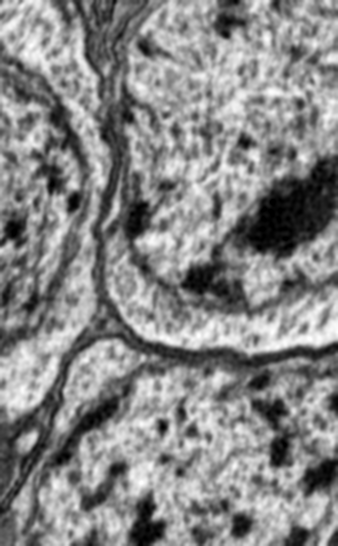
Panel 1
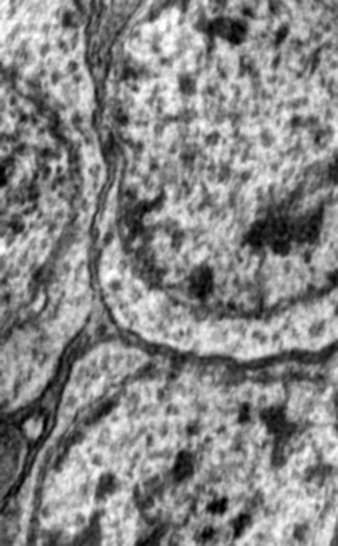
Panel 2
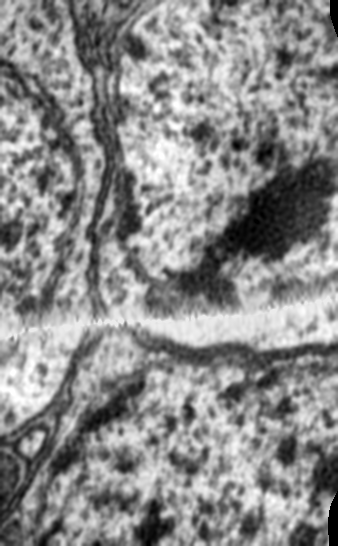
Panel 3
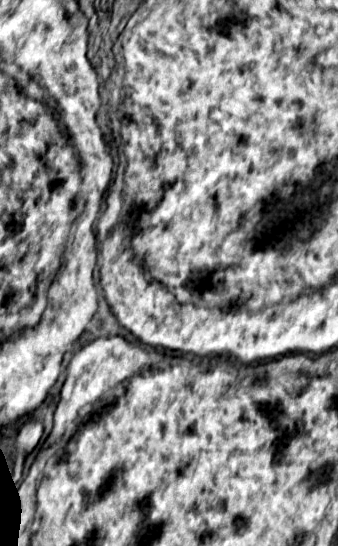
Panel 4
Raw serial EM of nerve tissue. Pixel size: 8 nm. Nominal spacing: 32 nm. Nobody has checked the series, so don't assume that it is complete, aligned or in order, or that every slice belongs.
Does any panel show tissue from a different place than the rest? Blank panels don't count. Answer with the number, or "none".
none

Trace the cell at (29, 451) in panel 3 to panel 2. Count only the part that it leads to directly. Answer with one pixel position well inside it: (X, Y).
(34, 425)

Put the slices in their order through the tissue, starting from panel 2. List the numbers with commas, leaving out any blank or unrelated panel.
2, 4, 1, 3

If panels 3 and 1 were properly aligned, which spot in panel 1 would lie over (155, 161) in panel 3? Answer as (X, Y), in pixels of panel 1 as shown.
(163, 159)

